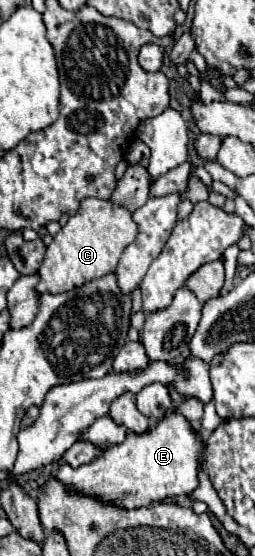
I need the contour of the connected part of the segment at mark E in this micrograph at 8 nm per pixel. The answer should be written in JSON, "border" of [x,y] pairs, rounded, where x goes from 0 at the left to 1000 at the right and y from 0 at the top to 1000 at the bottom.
{"border":[[[675,736],[612,761],[612,768],[596,768],[573,779],[502,775],[494,790],[471,800],[424,804],[369,829],[314,836],[306,844],[282,844],[275,836],[243,836],[220,851],[220,862],[243,865],[259,876],[298,879],[314,887],[376,890],[408,905],[455,905],[471,912],[525,915],[525,912],[557,912],[557,908],[596,908],[612,901],[643,901],[659,894],[745,890],[776,872],[776,840],[784,840],[792,822],[800,822],[800,793],[792,793],[784,775],[729,750],[706,750],[706,743],[690,743],[690,736]]]}

